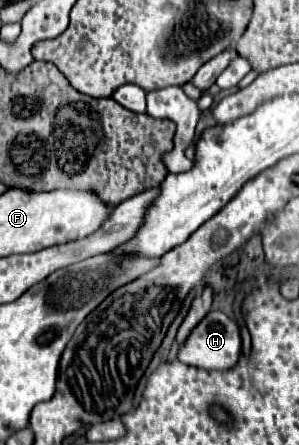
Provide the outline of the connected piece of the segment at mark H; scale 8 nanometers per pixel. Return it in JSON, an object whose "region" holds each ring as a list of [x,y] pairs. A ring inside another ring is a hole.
{"region":[[[209,311],[207,317],[199,321],[199,325],[189,333],[185,343],[179,347],[177,359],[181,363],[201,369],[231,369],[237,365],[239,355],[241,355],[241,335],[237,323],[221,311]]]}

